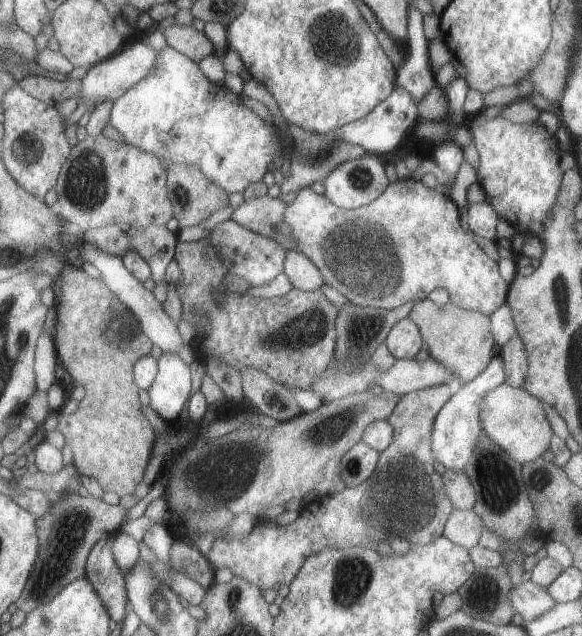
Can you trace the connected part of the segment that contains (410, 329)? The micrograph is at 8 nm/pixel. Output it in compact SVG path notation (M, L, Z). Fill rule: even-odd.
M407 317L401 319L388 334L385 344L392 356L398 359L412 359L422 350L423 339L418 326Z

